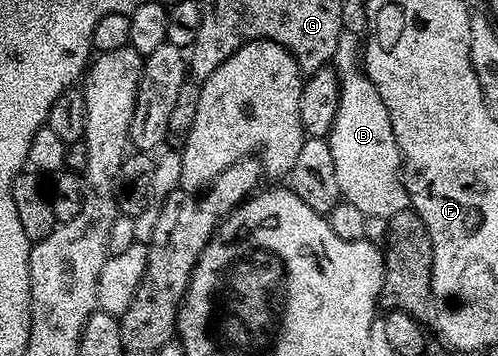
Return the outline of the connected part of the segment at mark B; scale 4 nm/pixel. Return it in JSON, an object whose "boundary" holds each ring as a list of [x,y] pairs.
{"boundary":[[[349,67],[349,75],[341,81],[341,96],[337,102],[337,112],[331,126],[328,128],[327,138],[331,149],[331,158],[335,161],[335,177],[339,177],[339,189],[344,202],[355,205],[355,209],[363,209],[367,217],[373,215],[381,221],[389,216],[406,210],[409,207],[409,195],[405,191],[403,182],[403,164],[401,150],[397,147],[395,133],[391,121],[387,117],[387,105],[379,97],[375,85],[366,77],[365,72],[353,75],[353,67]]]}

